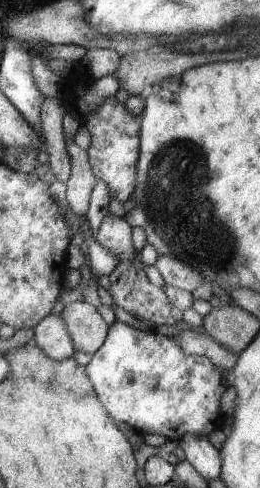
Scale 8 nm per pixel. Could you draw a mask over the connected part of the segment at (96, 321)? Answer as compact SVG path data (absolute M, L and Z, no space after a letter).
M74 301L65 305L61 314L69 337L73 339L75 351L95 353L107 339L109 324L87 301Z

